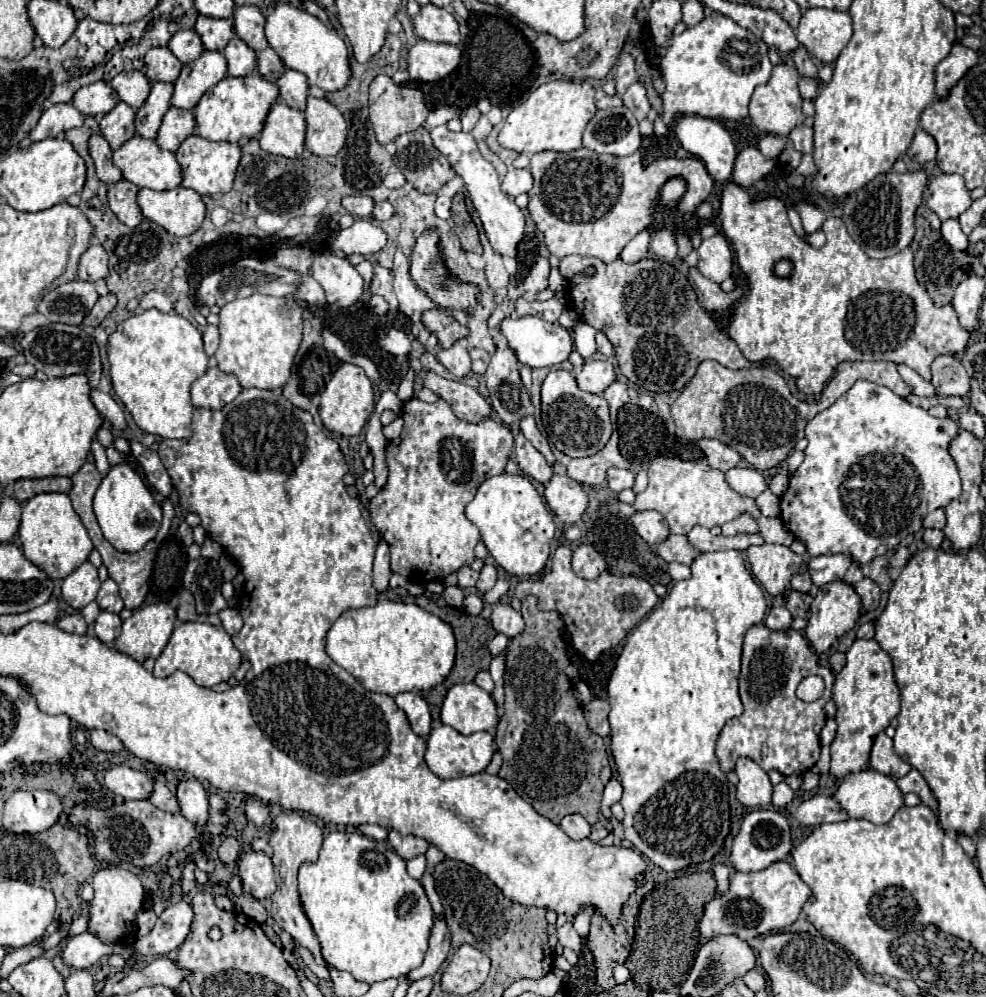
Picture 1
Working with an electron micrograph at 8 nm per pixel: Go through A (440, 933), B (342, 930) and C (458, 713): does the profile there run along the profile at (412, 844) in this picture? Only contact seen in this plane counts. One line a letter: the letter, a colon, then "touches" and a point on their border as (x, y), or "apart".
A: apart
B: touches (395, 851)
C: apart

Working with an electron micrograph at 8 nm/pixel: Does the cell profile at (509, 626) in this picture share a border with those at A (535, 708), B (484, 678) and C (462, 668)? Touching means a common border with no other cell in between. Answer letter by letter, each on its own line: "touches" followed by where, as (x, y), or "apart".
A: touches (523, 629)
B: apart
C: touches (491, 625)

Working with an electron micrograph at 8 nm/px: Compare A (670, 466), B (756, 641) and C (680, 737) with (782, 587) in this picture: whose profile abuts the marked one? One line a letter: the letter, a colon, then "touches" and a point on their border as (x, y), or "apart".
A: touches (777, 544)
B: apart
C: touches (749, 568)

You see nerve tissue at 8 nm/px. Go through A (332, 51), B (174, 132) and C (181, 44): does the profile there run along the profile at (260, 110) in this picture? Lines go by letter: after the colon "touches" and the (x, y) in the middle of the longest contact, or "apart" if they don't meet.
A: apart
B: touches (194, 121)
C: apart

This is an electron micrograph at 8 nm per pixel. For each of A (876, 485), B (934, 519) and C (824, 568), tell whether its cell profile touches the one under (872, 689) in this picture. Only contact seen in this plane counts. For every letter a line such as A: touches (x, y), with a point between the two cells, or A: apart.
A: apart
B: apart
C: apart

